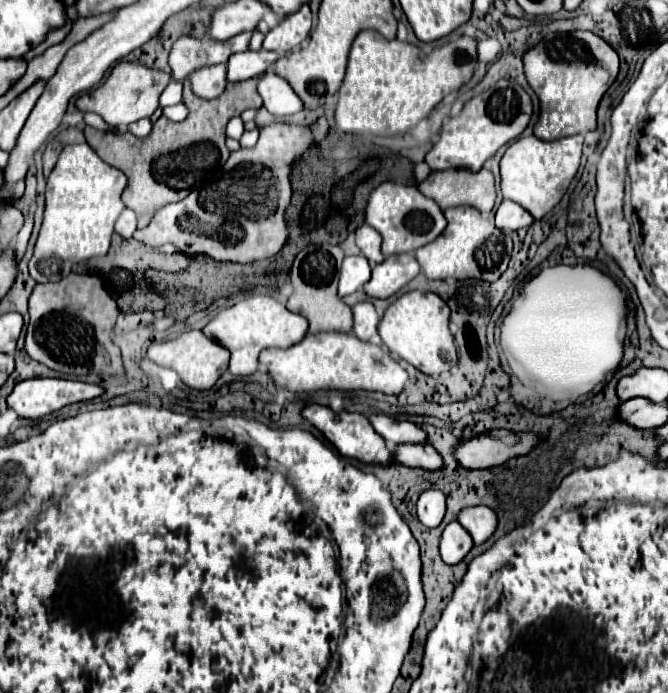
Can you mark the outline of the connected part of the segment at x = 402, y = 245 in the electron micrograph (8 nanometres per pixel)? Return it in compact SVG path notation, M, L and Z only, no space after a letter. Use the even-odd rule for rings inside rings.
M386 181L372 191L366 207L366 223L382 235L384 257L396 253L412 253L432 243L446 229L446 217L436 201L424 197L416 187L392 181Z

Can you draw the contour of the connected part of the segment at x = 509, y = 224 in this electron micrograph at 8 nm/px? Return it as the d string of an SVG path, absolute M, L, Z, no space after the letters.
M502 201L496 211L496 227L502 231L518 231L534 223L532 215L514 201Z

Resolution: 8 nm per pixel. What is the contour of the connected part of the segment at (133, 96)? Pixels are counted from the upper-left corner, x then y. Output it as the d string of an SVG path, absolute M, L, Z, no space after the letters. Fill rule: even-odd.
M120 61L114 67L114 71L110 73L110 77L106 79L104 85L100 85L92 93L82 95L82 97L76 99L76 107L80 111L98 113L112 127L130 125L130 123L136 123L136 121L140 121L144 117L152 117L152 113L160 107L158 105L160 93L166 89L170 79L172 79L170 73L164 73L160 69L152 69L152 67L144 65L144 63Z

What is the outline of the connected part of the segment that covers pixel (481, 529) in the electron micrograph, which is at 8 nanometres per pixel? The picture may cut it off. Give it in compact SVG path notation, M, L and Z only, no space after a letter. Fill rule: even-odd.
M480 505L480 507L466 507L458 513L456 519L464 529L468 529L474 545L484 543L494 531L496 531L496 513L492 509Z

